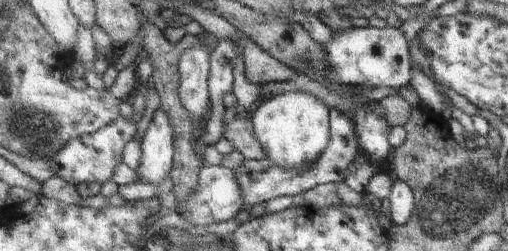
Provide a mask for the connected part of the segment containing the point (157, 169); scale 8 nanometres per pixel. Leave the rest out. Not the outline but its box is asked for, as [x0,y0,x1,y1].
[135,107,176,185]

